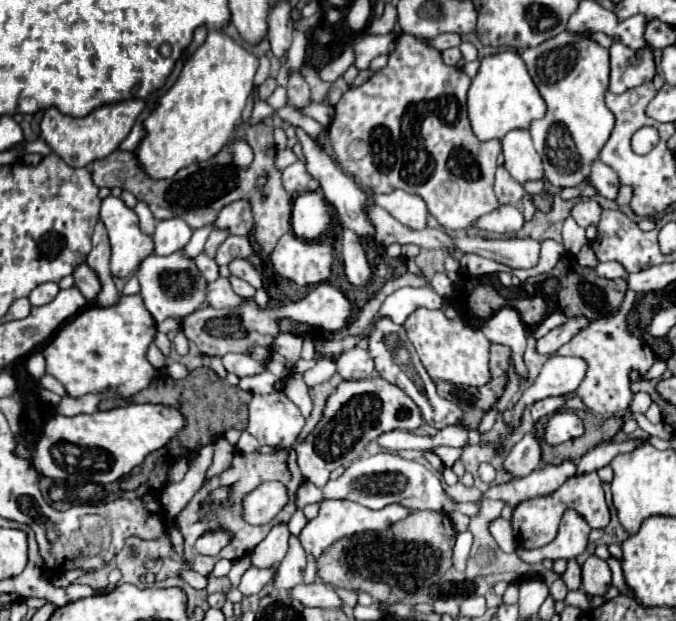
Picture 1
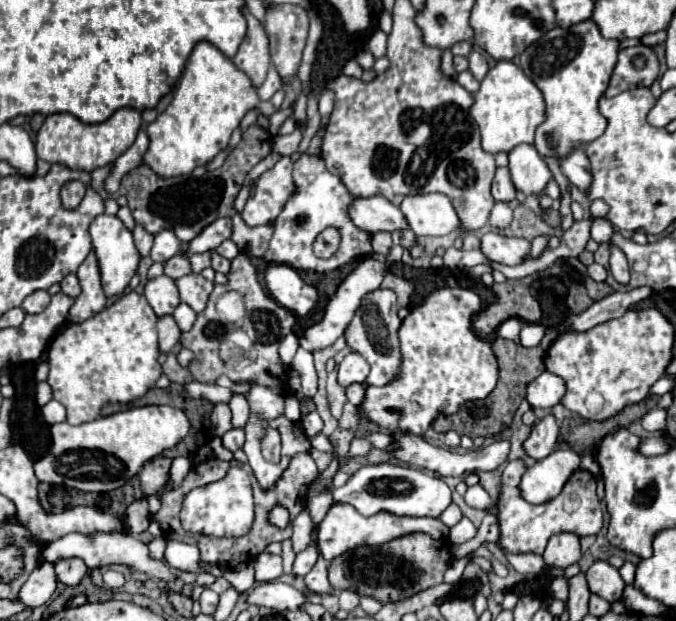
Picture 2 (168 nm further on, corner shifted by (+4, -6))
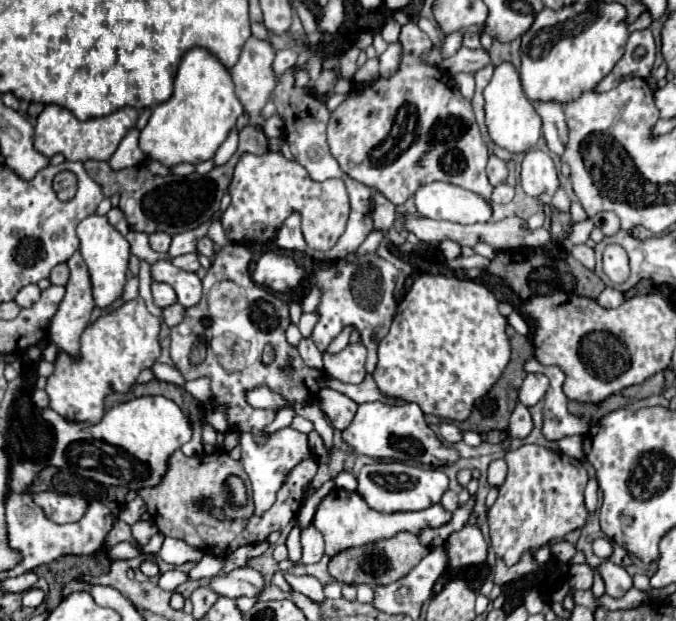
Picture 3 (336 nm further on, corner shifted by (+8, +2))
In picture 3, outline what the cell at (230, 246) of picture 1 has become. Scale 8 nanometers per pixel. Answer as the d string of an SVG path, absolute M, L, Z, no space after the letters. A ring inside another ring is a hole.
M211 220L211 222L209 222L207 236L215 242L215 246L217 246L217 248L221 248L221 246L229 244L229 242L227 242L227 238L225 238L225 232L223 232L223 226L221 226L221 222L219 222L219 220Z

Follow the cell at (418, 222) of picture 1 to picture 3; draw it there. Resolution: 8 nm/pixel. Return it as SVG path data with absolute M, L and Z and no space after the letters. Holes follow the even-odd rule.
M447 182L425 184L415 192L415 206L425 218L457 224L487 222L493 214L491 202L475 192Z

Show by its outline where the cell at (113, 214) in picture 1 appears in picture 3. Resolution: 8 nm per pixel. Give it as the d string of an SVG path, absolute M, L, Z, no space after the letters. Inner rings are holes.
M87 216L85 220L79 222L77 226L77 238L79 238L79 252L89 268L89 276L91 276L91 284L93 284L93 298L95 298L95 306L97 308L109 308L117 298L121 298L123 294L123 286L125 286L125 272L127 272L127 264L129 264L129 242L125 240L123 234L119 234L105 216Z

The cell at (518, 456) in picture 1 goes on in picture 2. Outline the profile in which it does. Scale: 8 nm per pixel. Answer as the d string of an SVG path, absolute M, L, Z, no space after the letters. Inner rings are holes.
M547 416L543 420L539 420L533 428L529 438L523 442L523 450L527 452L527 456L531 456L533 460L543 460L547 458L553 448L559 444L557 440L559 436L559 426L555 422L553 416Z

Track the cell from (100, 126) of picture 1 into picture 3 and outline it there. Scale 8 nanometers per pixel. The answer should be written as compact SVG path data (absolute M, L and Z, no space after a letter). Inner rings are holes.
M57 104L45 106L45 110L39 114L35 124L35 150L53 156L63 154L71 162L87 162L87 160L109 160L113 152L117 150L123 136L135 126L139 118L139 112L131 106L125 106L109 116L91 118L91 120L77 120L67 108L61 108Z

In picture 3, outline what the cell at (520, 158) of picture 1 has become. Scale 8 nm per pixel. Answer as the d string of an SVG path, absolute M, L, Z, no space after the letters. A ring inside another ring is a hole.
M529 150L521 164L521 188L529 196L549 194L559 188L559 178L553 160L541 150Z

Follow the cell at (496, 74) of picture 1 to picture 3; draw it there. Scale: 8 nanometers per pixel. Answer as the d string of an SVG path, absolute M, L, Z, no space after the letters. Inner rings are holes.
M503 62L501 66L497 66L483 96L485 96L485 114L487 114L485 122L489 128L491 140L515 156L529 152L541 136L541 116L537 116L533 104L523 92L517 68L513 68L513 64L509 62Z

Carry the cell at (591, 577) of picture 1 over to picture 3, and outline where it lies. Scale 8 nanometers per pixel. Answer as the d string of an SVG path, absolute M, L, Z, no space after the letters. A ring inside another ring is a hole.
M609 560L599 566L599 572L605 580L605 592L613 598L621 598L633 586L633 578L627 574L627 570Z

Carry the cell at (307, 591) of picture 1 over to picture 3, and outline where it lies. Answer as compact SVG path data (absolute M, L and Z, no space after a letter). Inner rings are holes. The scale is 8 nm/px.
M243 566L243 568L229 572L229 574L213 576L209 580L209 588L213 592L217 592L219 596L227 596L227 598L257 596L265 588L265 580L257 570Z

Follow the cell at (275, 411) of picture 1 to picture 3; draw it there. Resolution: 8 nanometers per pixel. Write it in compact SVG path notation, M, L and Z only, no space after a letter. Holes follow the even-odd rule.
M281 428L275 434L271 434L267 438L265 444L257 444L253 440L253 436L249 434L241 434L241 442L239 442L243 454L241 454L241 462L245 472L251 478L253 484L253 498L255 498L255 508L271 508L271 504L275 502L275 494L279 492L281 484L285 484L285 476L301 462L307 458L313 458L313 452L309 448L309 438L303 432L297 432L293 428Z

